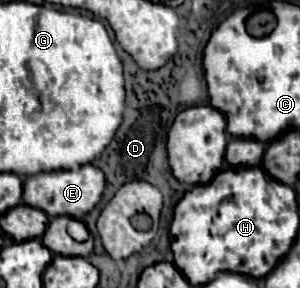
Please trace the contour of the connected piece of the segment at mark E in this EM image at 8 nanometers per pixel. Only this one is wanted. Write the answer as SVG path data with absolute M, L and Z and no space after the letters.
M87 164L81 168L81 172L53 170L53 172L43 172L43 174L35 174L31 178L25 178L23 202L43 210L49 218L71 216L71 218L81 220L101 200L103 190L105 190L103 172L99 168L95 168L93 164Z

